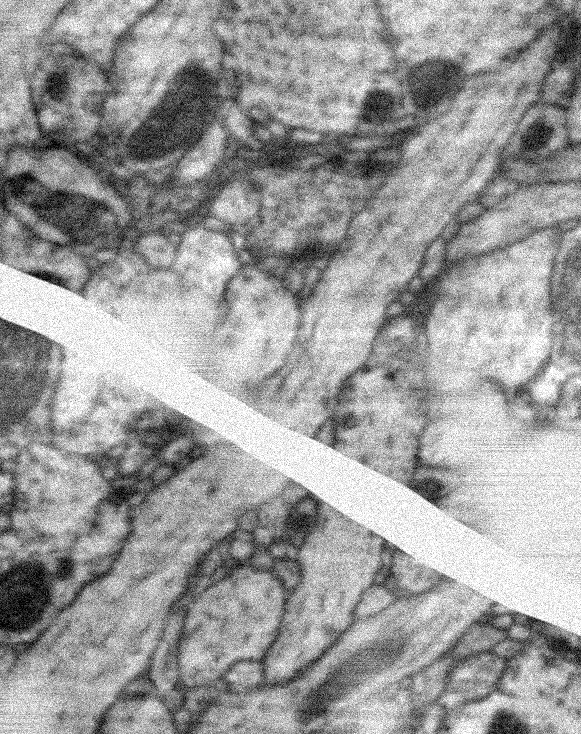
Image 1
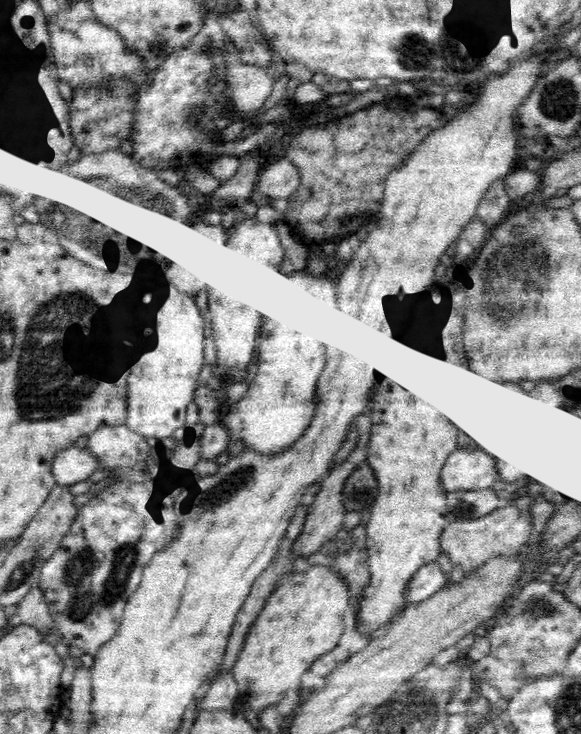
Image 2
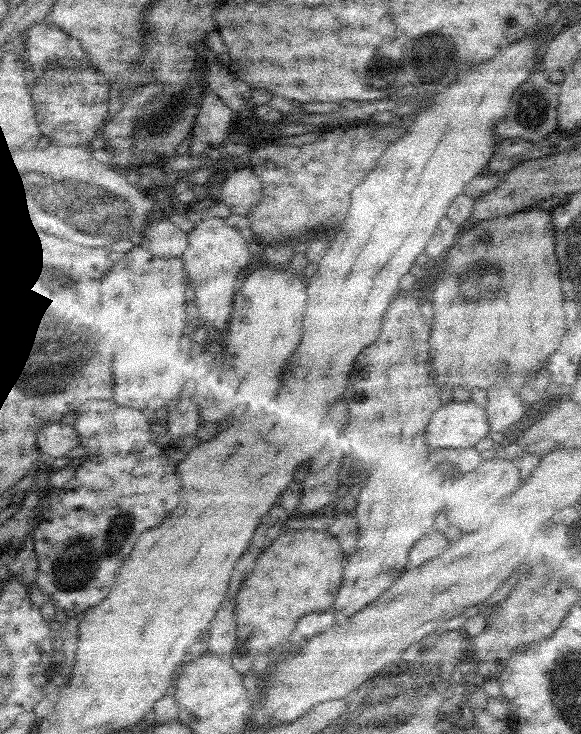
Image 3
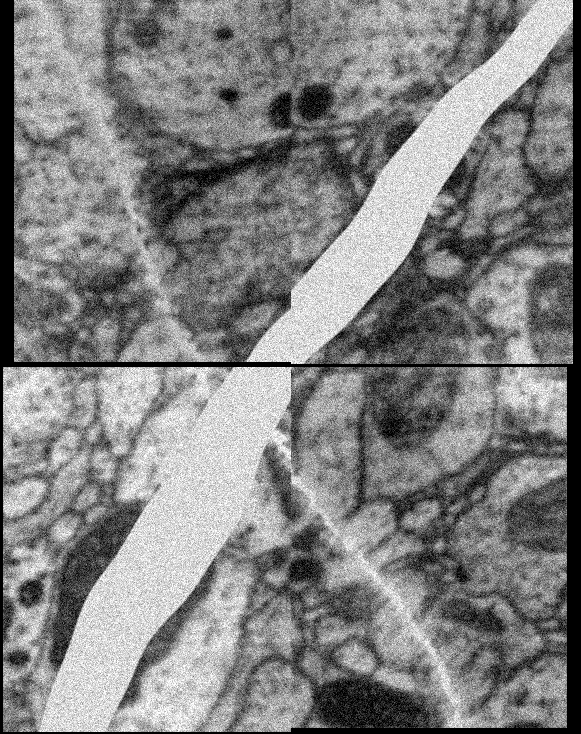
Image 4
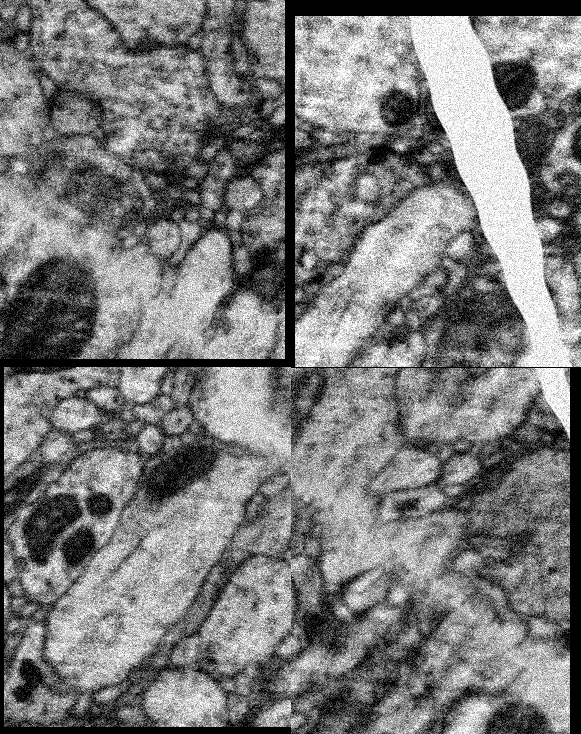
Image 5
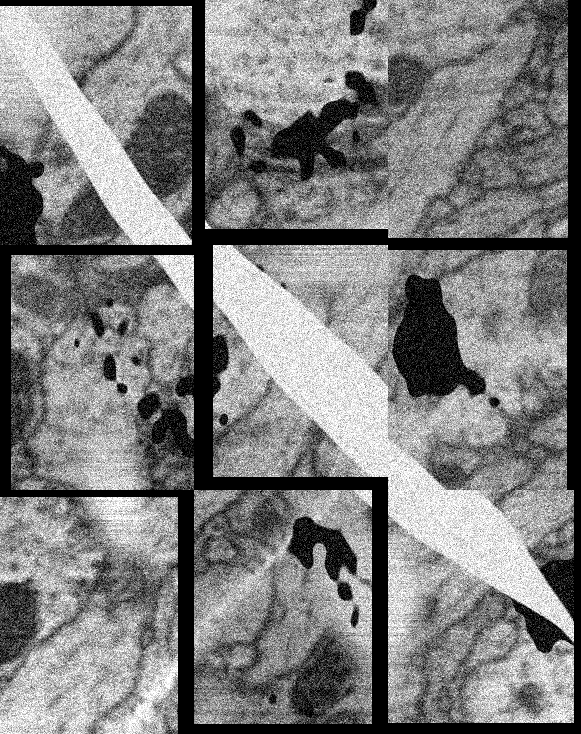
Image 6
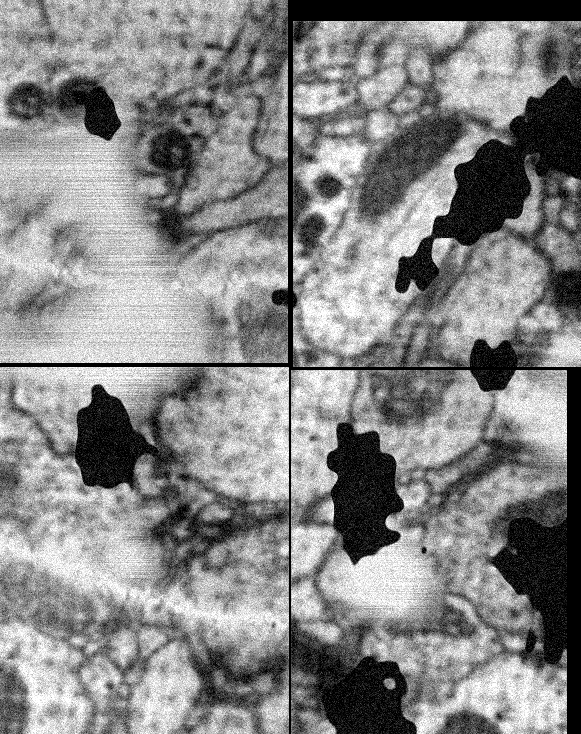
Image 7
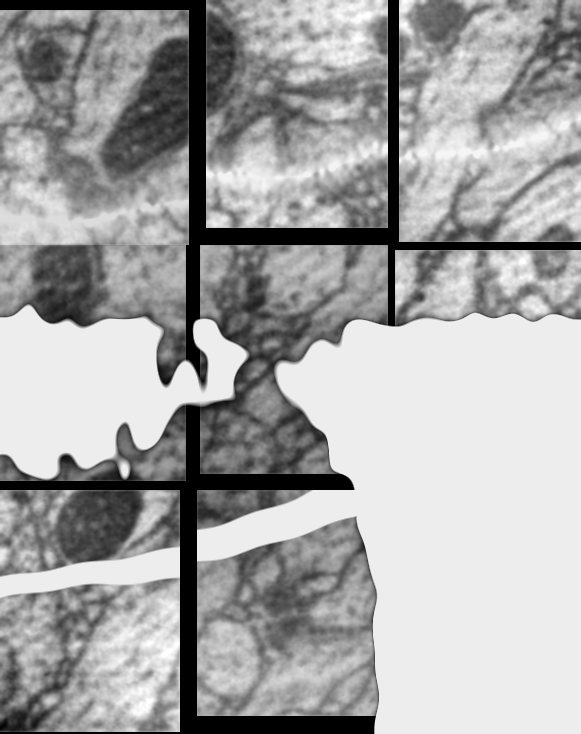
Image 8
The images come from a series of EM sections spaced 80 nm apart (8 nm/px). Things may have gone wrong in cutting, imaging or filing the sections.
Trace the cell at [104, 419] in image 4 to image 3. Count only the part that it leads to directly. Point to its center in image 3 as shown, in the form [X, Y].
[216, 254]

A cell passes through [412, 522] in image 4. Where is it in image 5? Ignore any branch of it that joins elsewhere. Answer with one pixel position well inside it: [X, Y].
[461, 468]

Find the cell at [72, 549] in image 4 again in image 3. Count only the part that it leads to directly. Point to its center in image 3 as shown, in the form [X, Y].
[130, 647]

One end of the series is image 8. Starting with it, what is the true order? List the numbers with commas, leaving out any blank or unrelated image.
8, 6, 1, 3, 2, 5, 7, 4

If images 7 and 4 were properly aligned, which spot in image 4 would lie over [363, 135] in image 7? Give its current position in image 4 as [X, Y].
[57, 530]

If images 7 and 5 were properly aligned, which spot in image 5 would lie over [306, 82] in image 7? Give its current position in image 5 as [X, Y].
[85, 399]

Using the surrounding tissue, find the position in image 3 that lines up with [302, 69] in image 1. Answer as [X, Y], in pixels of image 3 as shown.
[302, 40]

